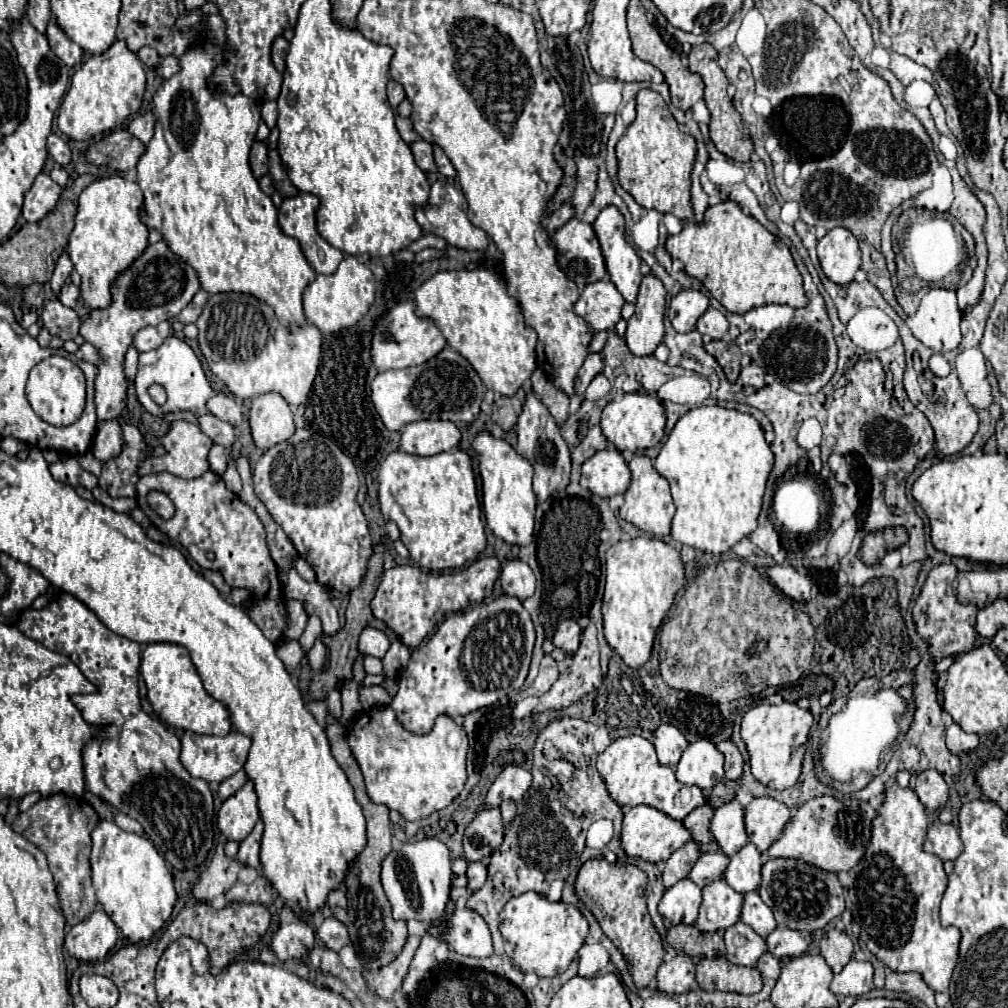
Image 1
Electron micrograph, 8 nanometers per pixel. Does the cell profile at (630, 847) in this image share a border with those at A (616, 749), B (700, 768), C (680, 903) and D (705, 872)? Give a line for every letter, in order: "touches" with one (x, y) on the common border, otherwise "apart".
A: touches (656, 809)
B: apart
C: apart
D: apart

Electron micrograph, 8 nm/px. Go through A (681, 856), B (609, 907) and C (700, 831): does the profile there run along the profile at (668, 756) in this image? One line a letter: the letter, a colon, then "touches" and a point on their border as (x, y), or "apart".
A: apart
B: apart
C: apart

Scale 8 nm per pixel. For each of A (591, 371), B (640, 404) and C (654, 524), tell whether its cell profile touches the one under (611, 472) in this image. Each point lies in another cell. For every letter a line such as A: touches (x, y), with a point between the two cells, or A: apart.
A: apart
B: touches (615, 448)
C: touches (630, 478)

